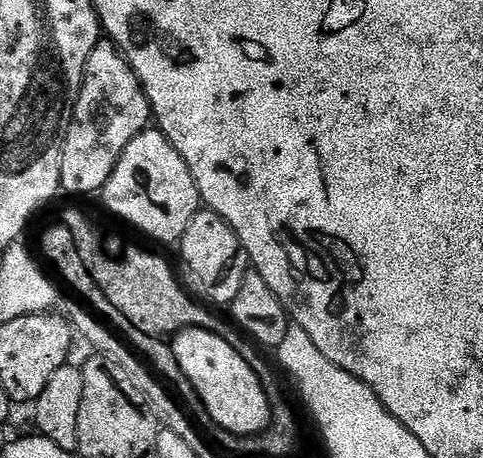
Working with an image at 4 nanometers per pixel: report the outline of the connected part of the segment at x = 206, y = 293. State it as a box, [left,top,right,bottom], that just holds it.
[180,208,247,307]

